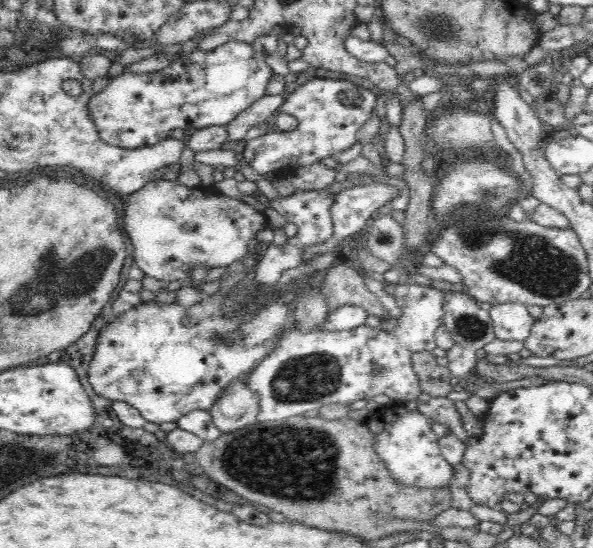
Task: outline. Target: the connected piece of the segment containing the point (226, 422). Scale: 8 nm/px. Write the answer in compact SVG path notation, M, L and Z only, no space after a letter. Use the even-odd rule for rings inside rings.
M252 369L235 378L209 408L213 424L221 434L236 432L257 422L260 401L258 395L248 385L250 374Z

